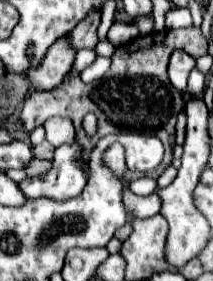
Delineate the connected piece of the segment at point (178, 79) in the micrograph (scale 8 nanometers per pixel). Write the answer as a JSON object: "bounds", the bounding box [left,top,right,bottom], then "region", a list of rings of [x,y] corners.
{"bounds":[169,50,195,92],"region":[[[175,50],[171,54],[171,60],[169,60],[169,80],[171,80],[171,84],[177,90],[185,92],[185,88],[187,88],[187,76],[189,76],[189,72],[193,68],[195,68],[195,58],[191,58],[183,50]]]}

